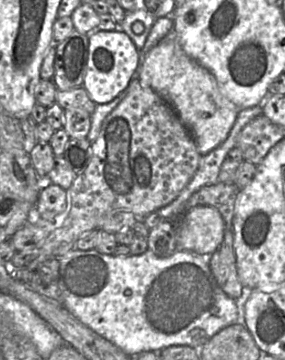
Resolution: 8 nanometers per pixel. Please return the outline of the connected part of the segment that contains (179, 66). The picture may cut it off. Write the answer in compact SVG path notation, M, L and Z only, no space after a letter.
M173 30L146 54L135 78L173 108L193 136L201 156L227 139L240 110L224 96L215 77L186 55Z

